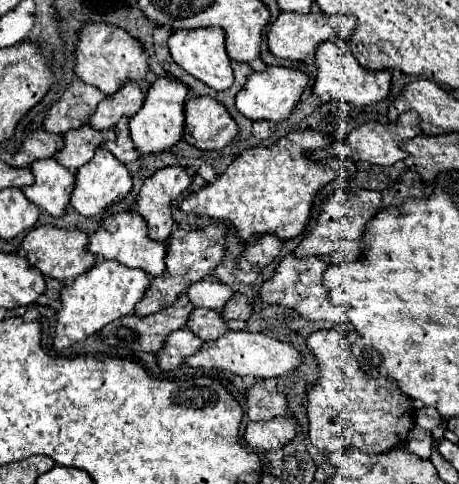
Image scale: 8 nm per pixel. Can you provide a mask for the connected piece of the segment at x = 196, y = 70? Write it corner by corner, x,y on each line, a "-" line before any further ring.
218,26
210,28
192,28
192,30
176,30
168,38
168,50
172,54
172,60
184,68
188,74
204,82
206,86
214,90
226,90
232,86
234,76
232,76
232,66
230,58
224,48
224,32

